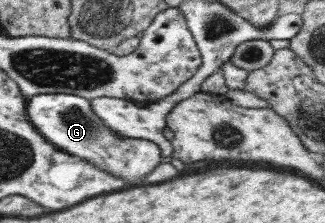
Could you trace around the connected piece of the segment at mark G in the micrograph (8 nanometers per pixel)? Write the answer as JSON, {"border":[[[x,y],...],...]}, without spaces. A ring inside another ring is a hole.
{"border":[[[44,93],[26,98],[25,110],[30,124],[52,146],[82,160],[88,160],[96,168],[124,175],[126,179],[142,179],[160,163],[158,146],[151,141],[134,137],[118,137],[94,115],[90,100],[66,93]]]}

